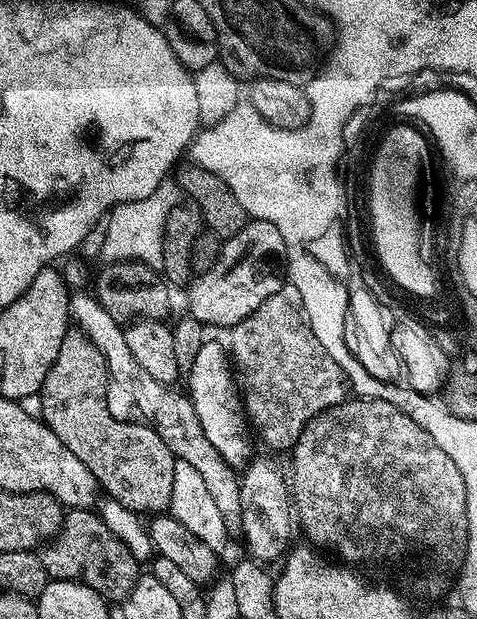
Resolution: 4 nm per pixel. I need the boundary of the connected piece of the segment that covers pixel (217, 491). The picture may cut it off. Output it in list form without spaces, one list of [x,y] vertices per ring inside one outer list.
[[[72,295],[71,318],[103,351],[103,356],[107,360],[109,414],[113,414],[113,418],[126,420],[133,424],[149,422],[150,427],[154,428],[156,434],[161,438],[161,442],[165,442],[165,446],[169,446],[175,459],[189,462],[189,466],[193,466],[193,470],[197,470],[197,474],[201,474],[201,479],[205,482],[205,487],[209,489],[213,503],[217,505],[217,510],[221,510],[221,518],[225,518],[225,522],[229,526],[242,525],[240,473],[234,472],[231,469],[232,461],[228,457],[222,456],[213,446],[213,442],[209,442],[209,438],[205,438],[205,430],[197,418],[197,410],[191,405],[190,395],[183,393],[182,396],[181,393],[174,392],[176,390],[174,387],[157,382],[157,378],[152,378],[149,374],[145,374],[145,370],[141,370],[141,362],[137,362],[137,358],[133,358],[133,354],[129,350],[129,342],[125,342],[125,331],[121,327],[120,321],[114,320],[102,308],[94,295]]]

